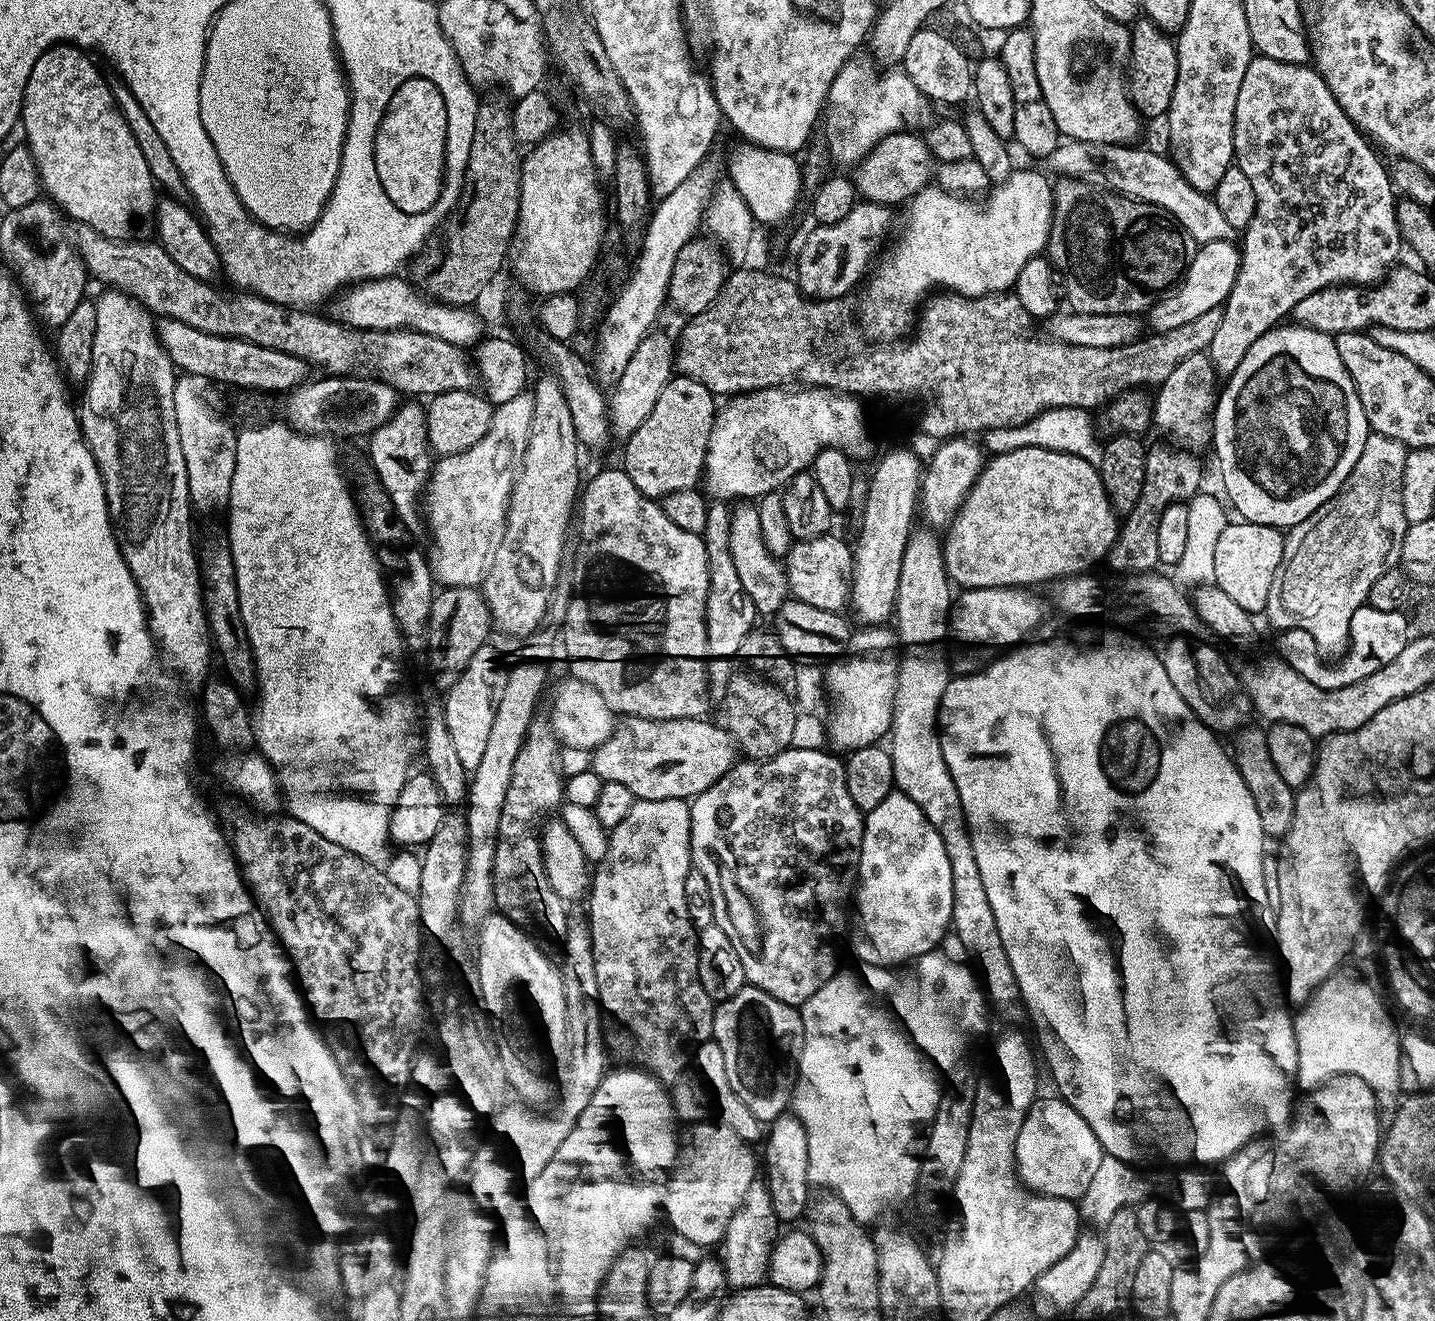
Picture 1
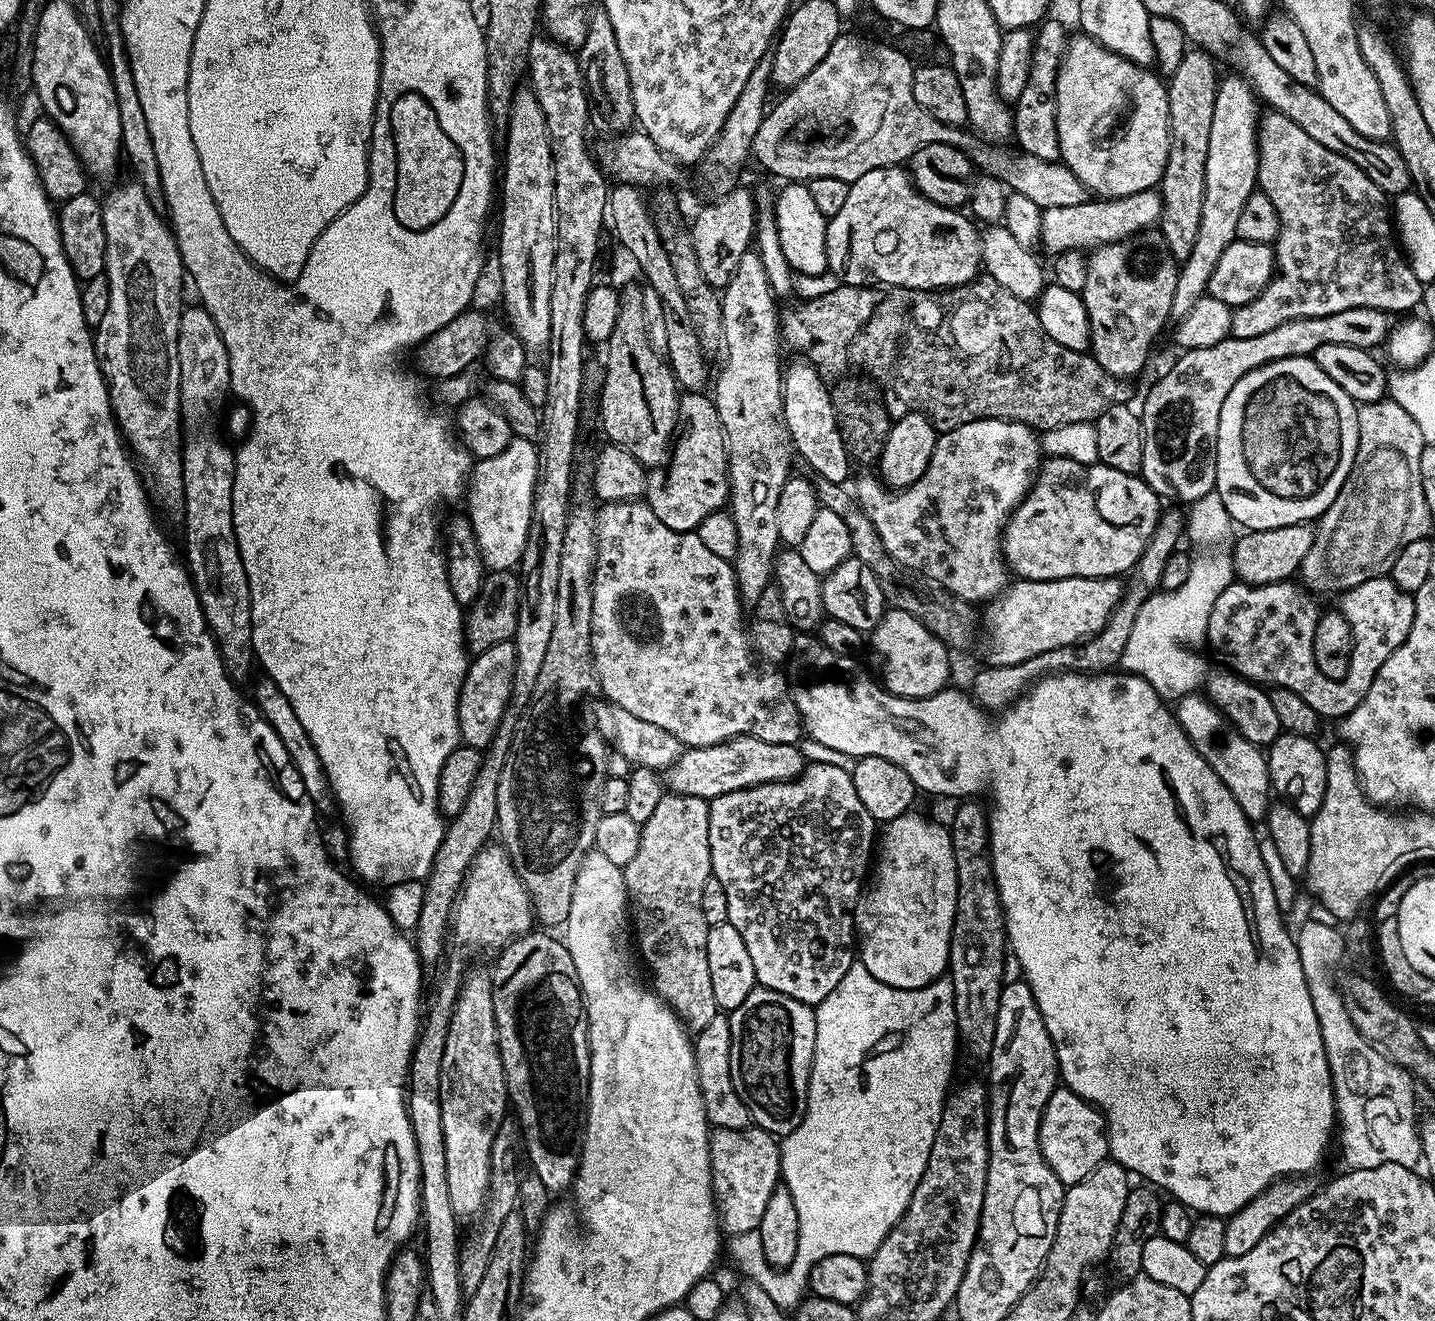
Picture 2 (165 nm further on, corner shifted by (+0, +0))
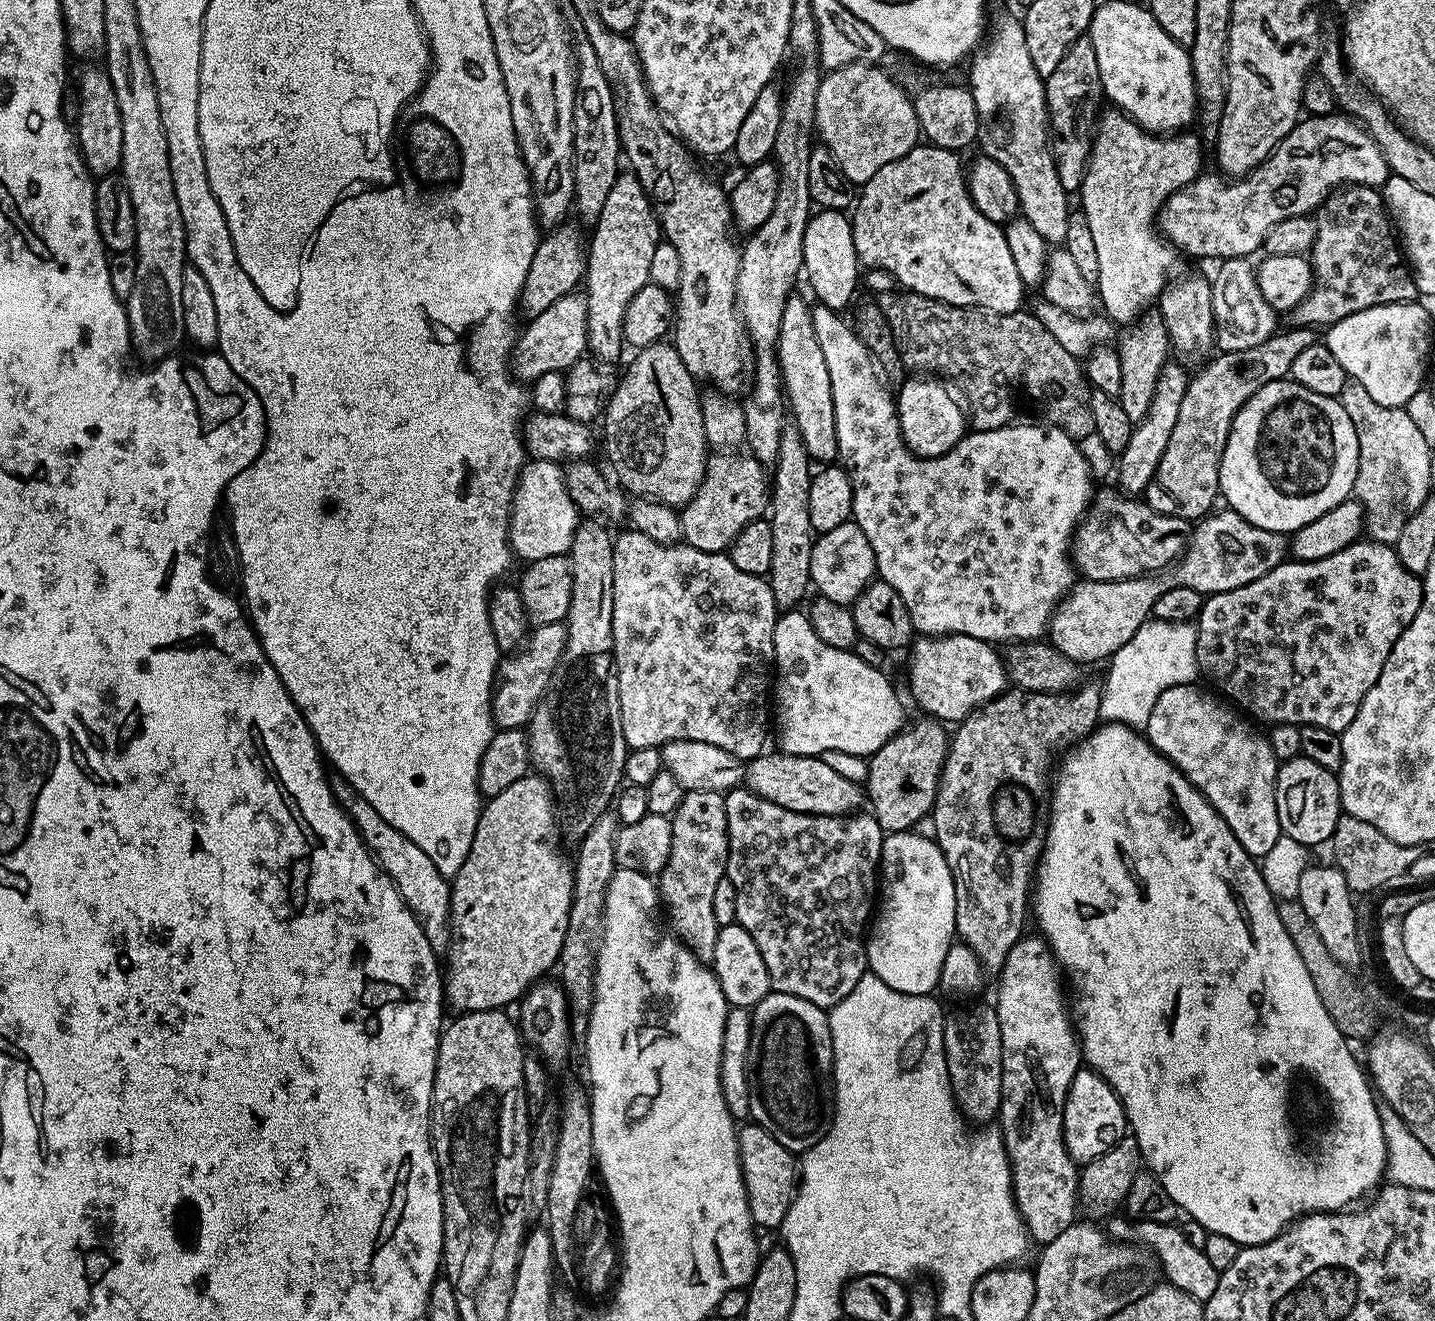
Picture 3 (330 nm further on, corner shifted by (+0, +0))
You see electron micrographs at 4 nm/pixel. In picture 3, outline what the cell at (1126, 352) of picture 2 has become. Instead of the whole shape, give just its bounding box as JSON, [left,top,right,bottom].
[1114,311,1170,426]

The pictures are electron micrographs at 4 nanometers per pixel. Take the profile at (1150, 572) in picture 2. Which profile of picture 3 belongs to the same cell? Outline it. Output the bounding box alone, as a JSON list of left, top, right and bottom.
[930,682,1100,973]

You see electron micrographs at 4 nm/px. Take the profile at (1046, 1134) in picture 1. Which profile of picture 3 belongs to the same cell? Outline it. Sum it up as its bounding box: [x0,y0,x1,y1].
[1064,1067,1128,1166]

